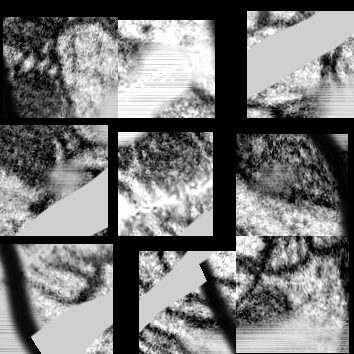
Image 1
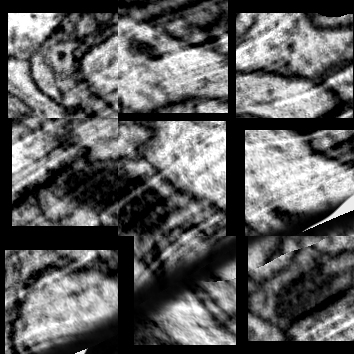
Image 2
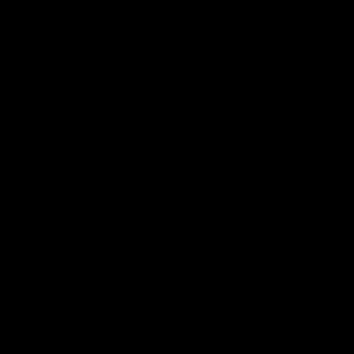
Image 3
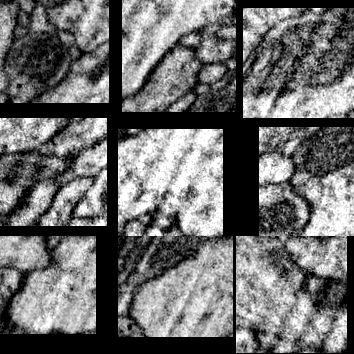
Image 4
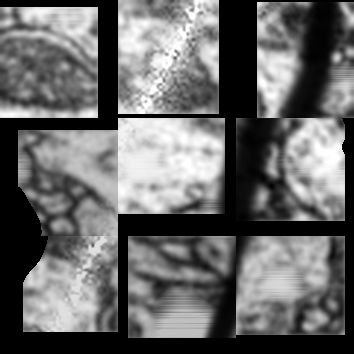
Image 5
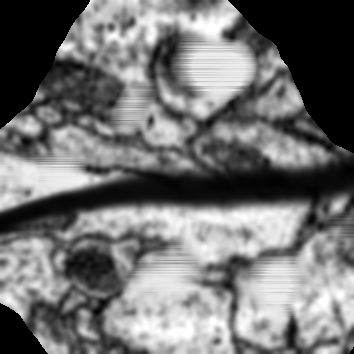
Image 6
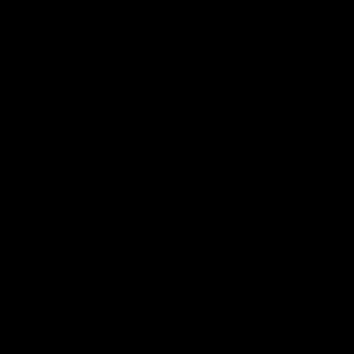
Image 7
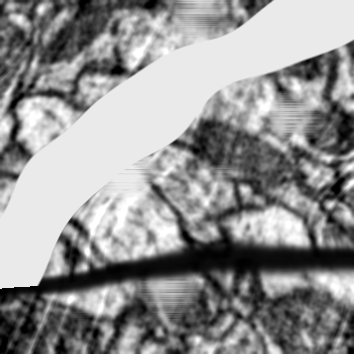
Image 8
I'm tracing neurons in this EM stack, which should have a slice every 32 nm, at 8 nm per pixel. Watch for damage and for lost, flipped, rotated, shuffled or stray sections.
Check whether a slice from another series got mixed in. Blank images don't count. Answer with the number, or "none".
2

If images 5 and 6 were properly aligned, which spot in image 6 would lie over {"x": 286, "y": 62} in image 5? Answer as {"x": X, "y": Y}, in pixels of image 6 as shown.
{"x": 129, "y": 341}

